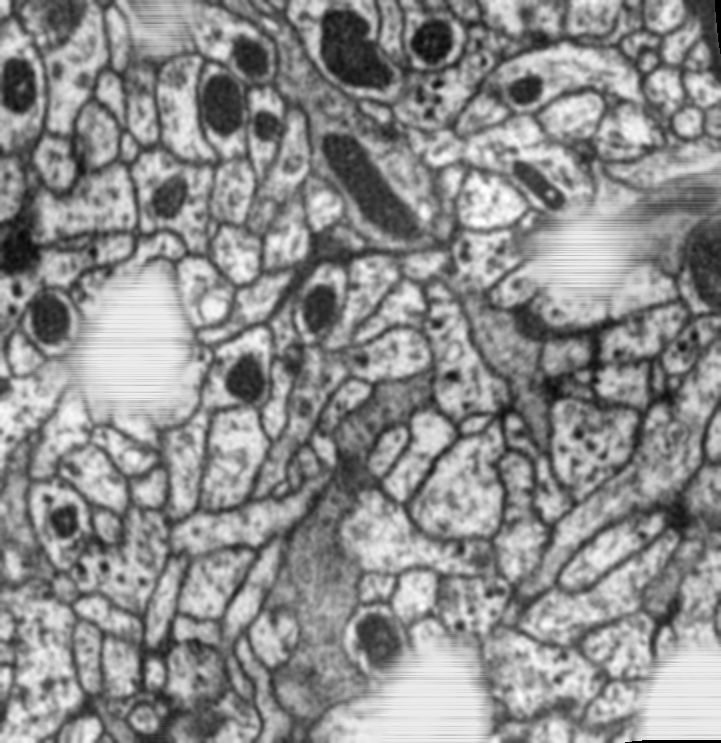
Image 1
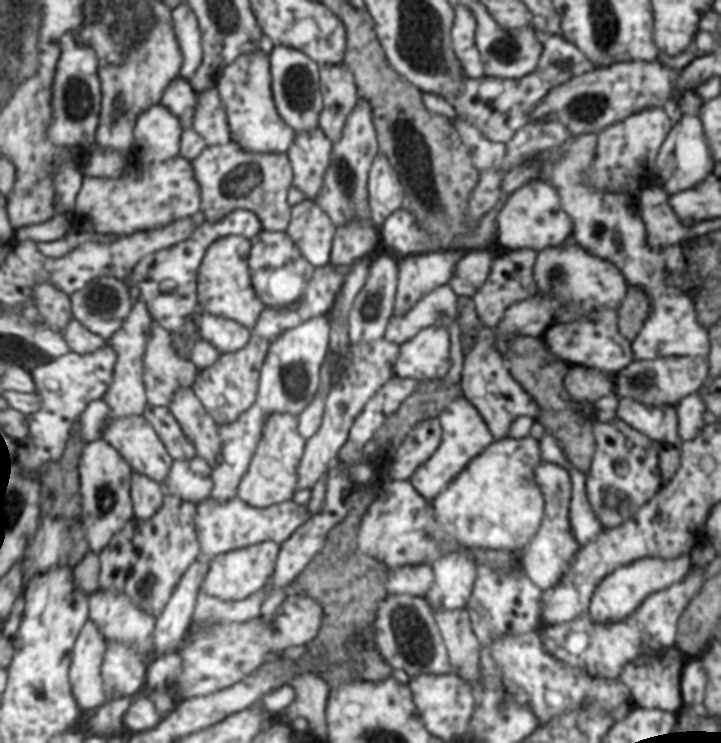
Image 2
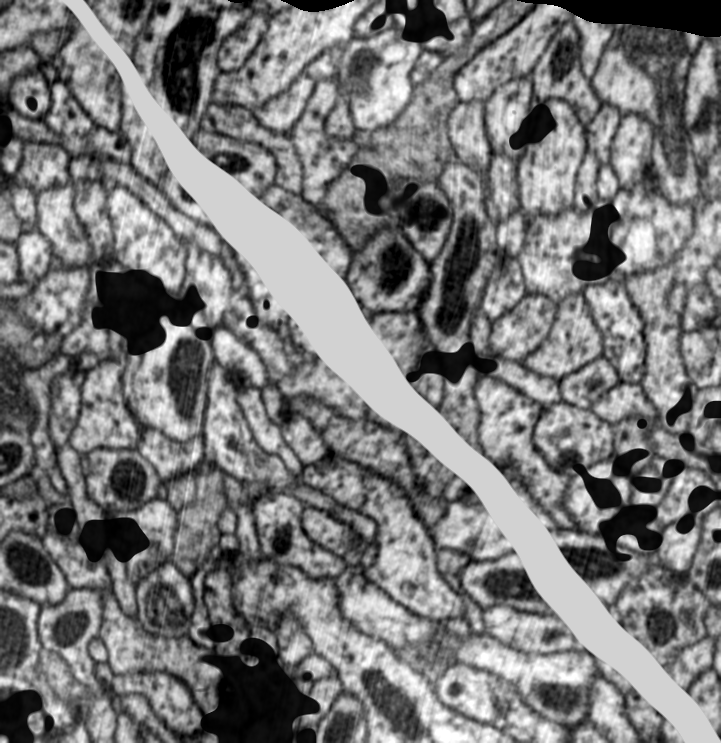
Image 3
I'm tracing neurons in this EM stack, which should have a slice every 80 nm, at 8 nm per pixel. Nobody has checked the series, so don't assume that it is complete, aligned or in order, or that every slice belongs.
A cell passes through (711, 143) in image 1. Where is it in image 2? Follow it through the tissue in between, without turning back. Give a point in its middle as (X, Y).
(717, 195)

